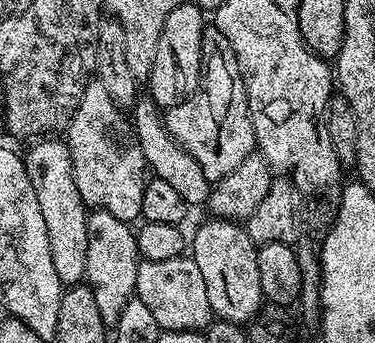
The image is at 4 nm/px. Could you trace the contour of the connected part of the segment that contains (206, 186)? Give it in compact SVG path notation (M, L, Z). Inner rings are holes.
M143 96L136 101L135 109L130 111L130 121L135 127L135 135L141 144L141 152L147 161L148 171L154 177L165 180L185 200L188 208L206 207L211 195L212 183L201 172L201 164L181 148L172 134L167 131L164 111L149 96Z

